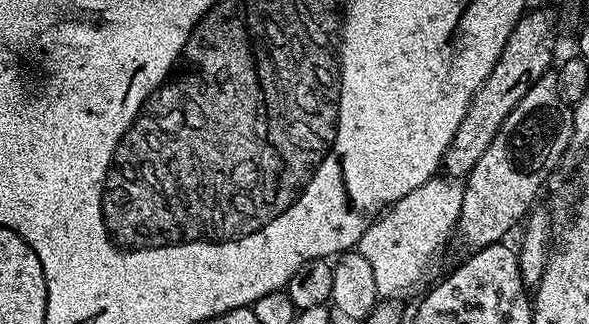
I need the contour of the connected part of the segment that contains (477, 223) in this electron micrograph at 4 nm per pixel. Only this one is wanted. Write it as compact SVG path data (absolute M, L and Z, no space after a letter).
M556 76L540 77L527 95L515 103L515 111L503 119L495 139L491 139L491 147L479 155L479 163L464 178L463 207L459 211L456 236L461 236L473 249L504 242L508 238L505 236L513 228L516 230L534 208L533 200L541 184L560 163L572 139L573 110L557 90Z

